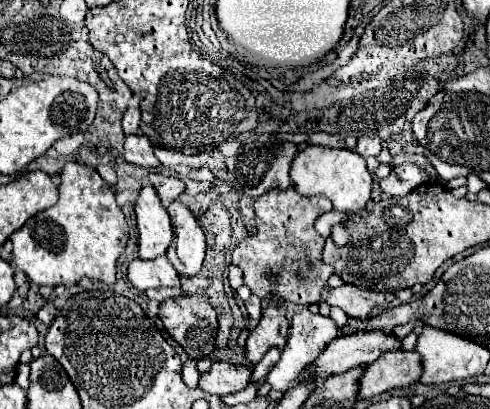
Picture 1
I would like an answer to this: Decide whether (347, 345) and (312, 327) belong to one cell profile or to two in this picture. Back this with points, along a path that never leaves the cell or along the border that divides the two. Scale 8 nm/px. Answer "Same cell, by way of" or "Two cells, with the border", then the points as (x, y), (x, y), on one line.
Two cells, with the border (297, 383), (300, 374), (305, 372), (311, 361), (314, 361), (324, 351), (324, 348), (334, 338), (339, 337), (340, 334)

